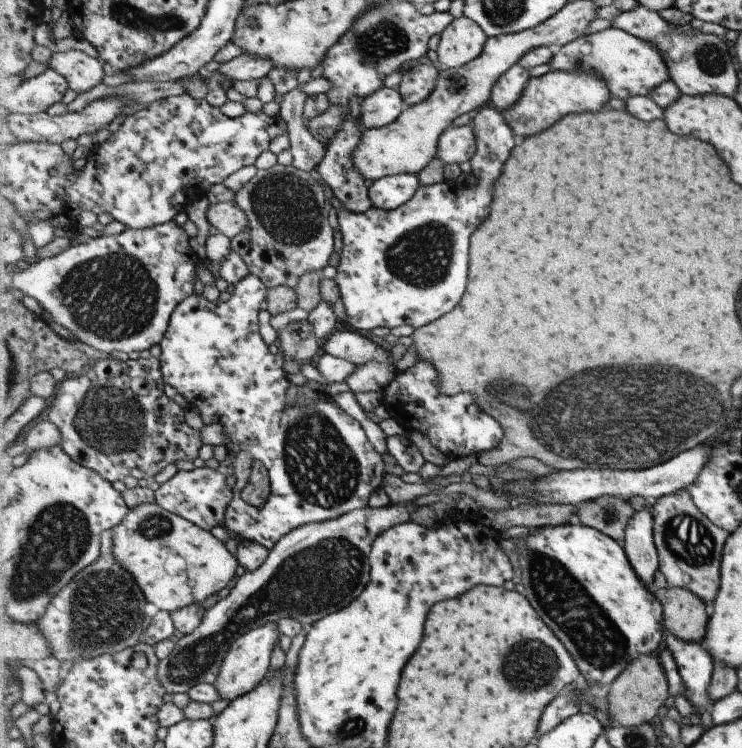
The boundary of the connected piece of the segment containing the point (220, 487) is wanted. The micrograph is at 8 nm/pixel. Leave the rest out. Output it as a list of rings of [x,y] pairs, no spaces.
[[[207,466],[195,467],[190,471],[178,471],[173,478],[160,485],[156,490],[156,503],[158,505],[161,505],[165,510],[172,511],[173,514],[184,516],[189,519],[189,522],[195,523],[206,531],[213,530],[215,526],[224,526],[228,506],[231,504],[233,497],[234,487],[227,484],[225,474]]]

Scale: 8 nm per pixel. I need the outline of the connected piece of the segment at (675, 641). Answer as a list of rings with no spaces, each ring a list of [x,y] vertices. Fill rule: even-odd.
[[[667,633],[664,647],[672,651],[688,686],[685,696],[695,705],[697,714],[701,714],[709,705],[713,707],[717,701],[708,696],[708,686],[711,685],[716,664],[705,644],[689,642]]]

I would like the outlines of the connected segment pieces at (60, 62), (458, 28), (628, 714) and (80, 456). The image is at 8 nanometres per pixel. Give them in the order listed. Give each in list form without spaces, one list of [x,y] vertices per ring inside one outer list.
[[[82,51],[52,54],[49,66],[60,72],[76,93],[83,94],[104,82],[105,70],[100,58]]]
[[[463,14],[442,32],[436,52],[447,69],[459,69],[479,58],[488,40],[484,28]]]
[[[648,654],[633,659],[612,682],[608,693],[610,700],[609,714],[613,726],[638,727],[645,723],[655,723],[661,706],[670,704],[670,684],[668,673],[664,669],[659,654]]]
[[[149,357],[148,359],[127,359],[126,361],[118,361],[116,359],[101,359],[95,363],[89,365],[81,374],[77,376],[66,376],[66,379],[60,383],[56,396],[49,402],[49,408],[47,408],[47,417],[53,421],[61,431],[63,440],[63,450],[71,458],[74,458],[77,462],[85,466],[89,466],[90,469],[97,470],[103,478],[108,479],[109,482],[117,482],[117,480],[125,480],[127,476],[133,476],[137,480],[143,480],[143,478],[149,482],[152,478],[155,478],[155,474],[159,474],[165,466],[179,460],[195,460],[199,458],[199,450],[203,448],[204,438],[202,437],[201,430],[195,430],[191,428],[187,422],[185,422],[185,408],[182,407],[174,398],[168,398],[165,394],[165,379],[162,372],[162,362],[160,358]]]

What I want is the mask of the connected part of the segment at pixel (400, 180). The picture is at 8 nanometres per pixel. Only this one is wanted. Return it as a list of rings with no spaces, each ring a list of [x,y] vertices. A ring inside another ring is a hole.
[[[404,174],[380,178],[370,183],[370,199],[373,207],[392,211],[409,202],[421,188],[417,175]]]

